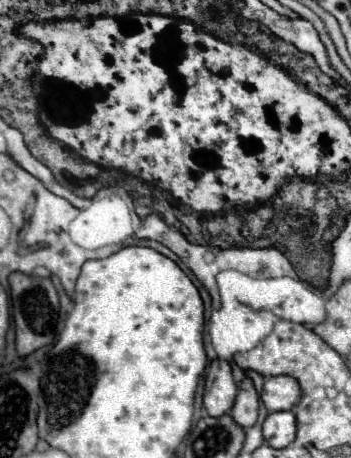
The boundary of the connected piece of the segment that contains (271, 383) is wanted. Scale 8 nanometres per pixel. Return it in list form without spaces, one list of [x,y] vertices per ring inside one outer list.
[[[273,376],[265,380],[261,400],[269,412],[293,410],[301,400],[301,386],[293,376]]]

